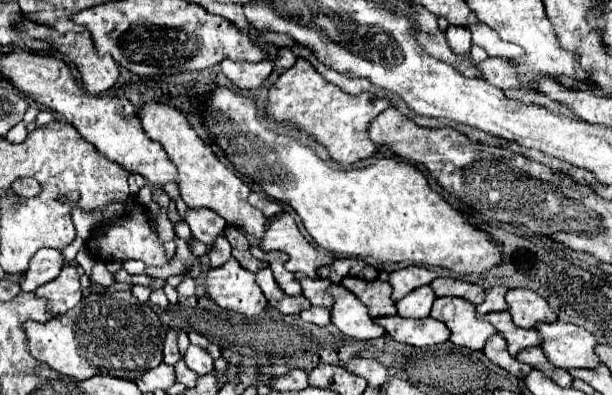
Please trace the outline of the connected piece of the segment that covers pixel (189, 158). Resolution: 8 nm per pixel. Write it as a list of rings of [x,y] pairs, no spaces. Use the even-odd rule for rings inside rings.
[[[152,100],[152,102],[146,102],[138,110],[138,118],[140,118],[140,124],[146,130],[146,134],[152,140],[160,142],[164,146],[164,150],[168,152],[168,158],[176,164],[176,168],[178,168],[176,184],[178,184],[180,196],[188,204],[188,208],[210,208],[218,216],[222,216],[228,226],[236,224],[234,228],[238,228],[258,240],[264,236],[268,218],[248,202],[250,186],[216,158],[212,148],[196,134],[196,130],[188,124],[186,116],[178,108]]]

